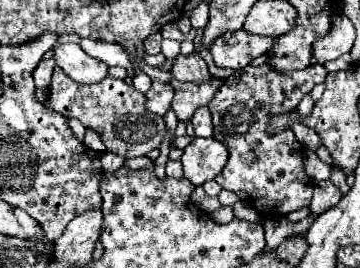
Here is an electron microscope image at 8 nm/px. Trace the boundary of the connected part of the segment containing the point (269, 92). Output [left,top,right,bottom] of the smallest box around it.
[209,65,327,217]

